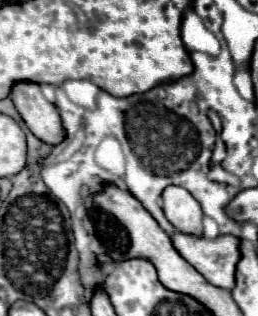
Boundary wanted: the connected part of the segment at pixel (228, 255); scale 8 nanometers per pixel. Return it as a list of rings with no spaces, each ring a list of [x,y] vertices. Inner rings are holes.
[[[175,232],[171,236],[171,244],[199,274],[207,278],[207,282],[233,290],[235,266],[239,260],[239,238],[219,236],[215,240],[207,240]]]

